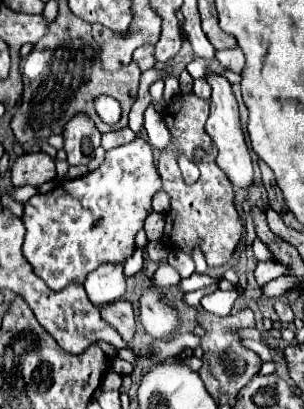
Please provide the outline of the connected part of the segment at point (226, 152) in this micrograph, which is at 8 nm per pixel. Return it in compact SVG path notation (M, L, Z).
M208 74L206 76L208 84L212 86L212 100L210 100L210 116L206 122L206 134L212 138L214 146L218 148L218 166L222 168L222 172L228 176L228 180L232 182L232 186L238 188L250 188L254 184L254 164L252 164L252 156L250 156L250 148L246 144L244 132L242 132L242 124L240 124L240 114L238 114L238 104L236 98L232 94L230 82L222 76L214 76Z

